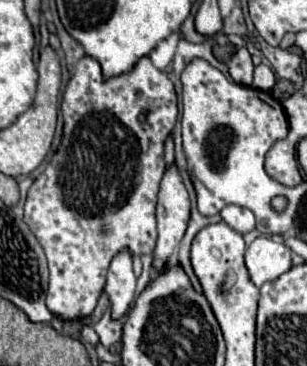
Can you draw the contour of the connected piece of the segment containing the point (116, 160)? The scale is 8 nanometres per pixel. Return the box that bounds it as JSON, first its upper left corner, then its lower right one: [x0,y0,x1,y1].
[23,56,177,320]

